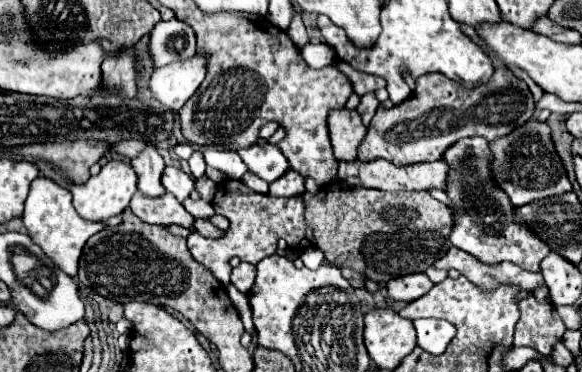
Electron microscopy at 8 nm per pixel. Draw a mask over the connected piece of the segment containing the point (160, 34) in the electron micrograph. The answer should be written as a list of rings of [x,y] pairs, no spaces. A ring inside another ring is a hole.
[[[178,18],[158,22],[150,36],[150,52],[156,66],[166,66],[174,60],[192,58],[196,54],[192,28]]]

